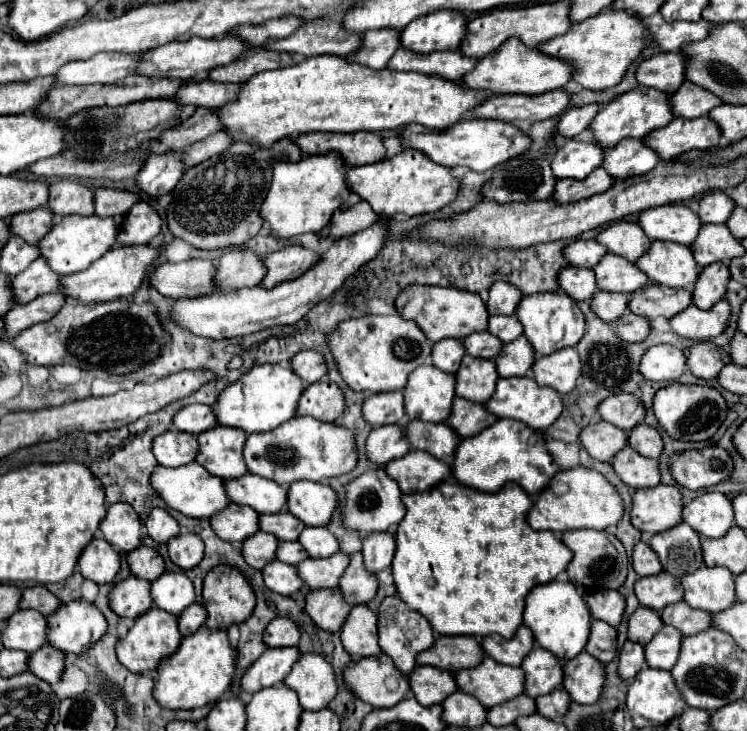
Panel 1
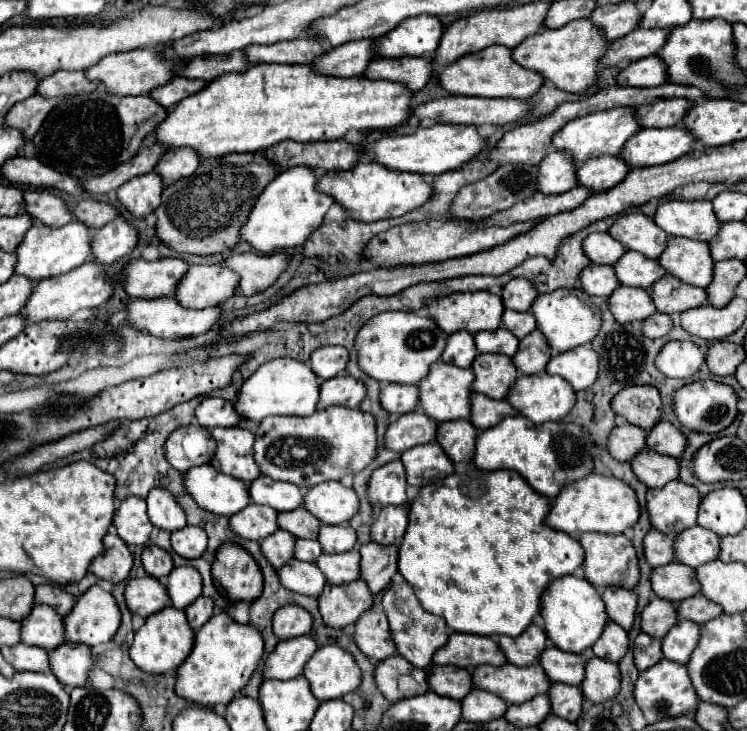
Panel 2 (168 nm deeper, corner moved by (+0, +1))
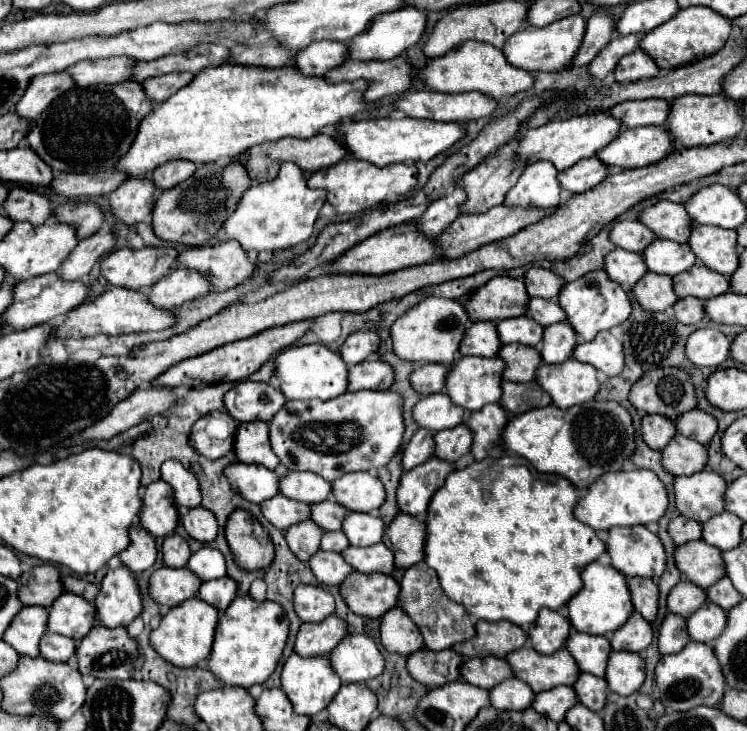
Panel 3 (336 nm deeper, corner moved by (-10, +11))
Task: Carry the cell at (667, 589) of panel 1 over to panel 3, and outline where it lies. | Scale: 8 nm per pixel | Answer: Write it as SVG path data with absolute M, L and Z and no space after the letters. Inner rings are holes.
M704 540L678 546L674 552L674 560L676 560L676 568L680 570L680 574L688 582L704 590L716 584L726 574L724 562L720 558L720 550L706 544Z

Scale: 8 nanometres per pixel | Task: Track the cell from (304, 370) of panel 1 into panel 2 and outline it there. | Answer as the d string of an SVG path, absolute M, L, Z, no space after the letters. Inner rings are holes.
M324 346L312 352L310 356L310 366L318 378L328 380L346 370L350 352L344 346Z

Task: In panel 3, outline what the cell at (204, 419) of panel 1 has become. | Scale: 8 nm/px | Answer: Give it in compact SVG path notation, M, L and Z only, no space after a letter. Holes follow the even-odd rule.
M240 382L240 392L230 388L224 394L224 408L236 422L272 420L272 416L286 404L284 394L268 382Z

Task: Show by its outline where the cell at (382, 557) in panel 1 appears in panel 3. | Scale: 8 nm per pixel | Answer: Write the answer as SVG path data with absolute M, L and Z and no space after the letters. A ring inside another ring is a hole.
M430 458L424 464L404 472L396 492L396 502L400 512L424 520L432 494L444 484L446 476L452 470L454 464L438 458Z

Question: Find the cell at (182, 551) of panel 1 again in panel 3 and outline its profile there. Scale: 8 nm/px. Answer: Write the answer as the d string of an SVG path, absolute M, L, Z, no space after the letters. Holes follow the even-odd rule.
M198 506L192 508L186 518L182 520L188 536L192 536L194 540L202 542L202 544L210 544L216 538L216 518L210 510Z

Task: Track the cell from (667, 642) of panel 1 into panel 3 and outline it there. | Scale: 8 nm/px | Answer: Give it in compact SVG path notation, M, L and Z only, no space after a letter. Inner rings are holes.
M706 602L686 620L686 624L688 624L690 640L712 644L726 626L726 612L720 606Z

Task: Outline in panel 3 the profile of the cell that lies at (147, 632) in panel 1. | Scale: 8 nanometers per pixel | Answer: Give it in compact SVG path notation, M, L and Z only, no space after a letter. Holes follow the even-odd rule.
M190 598L174 608L160 620L160 626L152 630L150 634L150 644L152 648L170 664L176 664L180 668L192 668L200 660L208 658L212 640L214 640L214 628L218 622L218 610L206 604L200 598Z

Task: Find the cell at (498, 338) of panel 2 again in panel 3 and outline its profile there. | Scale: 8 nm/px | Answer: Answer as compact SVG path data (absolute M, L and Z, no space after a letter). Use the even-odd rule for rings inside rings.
M518 316L518 318L506 318L506 320L498 322L496 330L498 330L502 344L518 342L518 344L526 344L526 346L536 346L542 340L544 328L528 316Z

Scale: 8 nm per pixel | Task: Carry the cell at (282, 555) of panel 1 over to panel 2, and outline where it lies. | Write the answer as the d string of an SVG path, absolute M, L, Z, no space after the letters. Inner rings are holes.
M296 540L296 558L304 562L316 562L322 554L322 546L318 540Z

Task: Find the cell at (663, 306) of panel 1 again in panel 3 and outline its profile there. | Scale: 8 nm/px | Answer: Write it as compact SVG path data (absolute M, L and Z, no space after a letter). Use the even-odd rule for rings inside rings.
M700 264L672 276L672 282L674 282L674 292L680 298L696 296L700 300L708 300L712 296L718 296L730 290L730 282L726 276L720 276L718 272L712 272Z

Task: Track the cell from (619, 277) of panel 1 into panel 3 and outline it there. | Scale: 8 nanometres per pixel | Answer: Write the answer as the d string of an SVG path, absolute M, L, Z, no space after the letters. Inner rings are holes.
M654 240L642 252L644 264L656 274L680 274L696 264L696 256L690 252L688 244L678 244L672 240Z

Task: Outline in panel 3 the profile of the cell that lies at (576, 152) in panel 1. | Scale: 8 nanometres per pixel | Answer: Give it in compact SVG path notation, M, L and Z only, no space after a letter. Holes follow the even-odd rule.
M548 160L530 164L520 176L518 184L506 194L506 206L538 206L550 208L560 204L560 182L556 180L556 168Z

